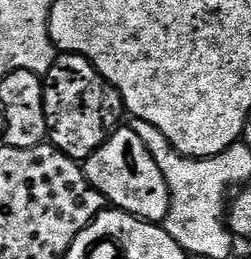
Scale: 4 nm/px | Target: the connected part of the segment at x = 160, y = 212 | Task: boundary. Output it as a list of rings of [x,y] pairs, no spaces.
[[[120,125],[112,135],[88,159],[82,160],[81,166],[89,185],[101,193],[104,200],[114,210],[124,211],[147,223],[162,224],[169,213],[169,185],[153,161],[153,153],[145,149],[145,141],[133,133],[129,125]]]

